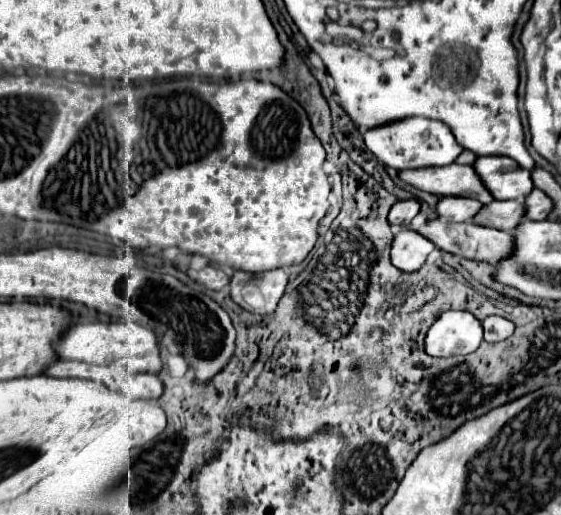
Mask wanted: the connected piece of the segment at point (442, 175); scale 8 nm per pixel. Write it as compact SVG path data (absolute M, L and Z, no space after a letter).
M448 164L448 166L434 166L434 168L402 170L400 178L412 184L414 188L436 196L464 196L464 198L476 198L484 204L494 202L494 196L482 184L474 166Z

